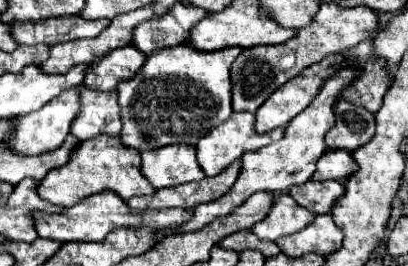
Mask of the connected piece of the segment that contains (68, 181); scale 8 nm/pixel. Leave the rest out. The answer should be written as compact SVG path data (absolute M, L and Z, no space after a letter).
M102 134L102 136L94 136L86 142L82 142L66 166L48 172L48 176L44 180L40 180L38 192L44 200L66 206L66 208L78 204L80 200L84 200L92 194L104 192L104 190L112 190L118 196L122 196L124 200L128 200L132 196L154 194L156 188L142 176L140 168L142 168L142 158L140 158L138 150L126 148L118 136Z

